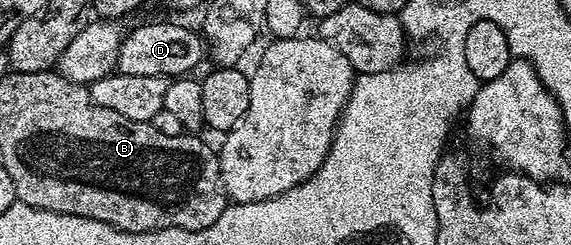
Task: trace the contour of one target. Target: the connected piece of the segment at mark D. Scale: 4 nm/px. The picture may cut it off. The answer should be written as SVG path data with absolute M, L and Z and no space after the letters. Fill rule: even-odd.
M176 21L143 23L128 30L119 46L117 67L122 74L133 77L183 77L205 57L205 45L198 30L182 27Z

